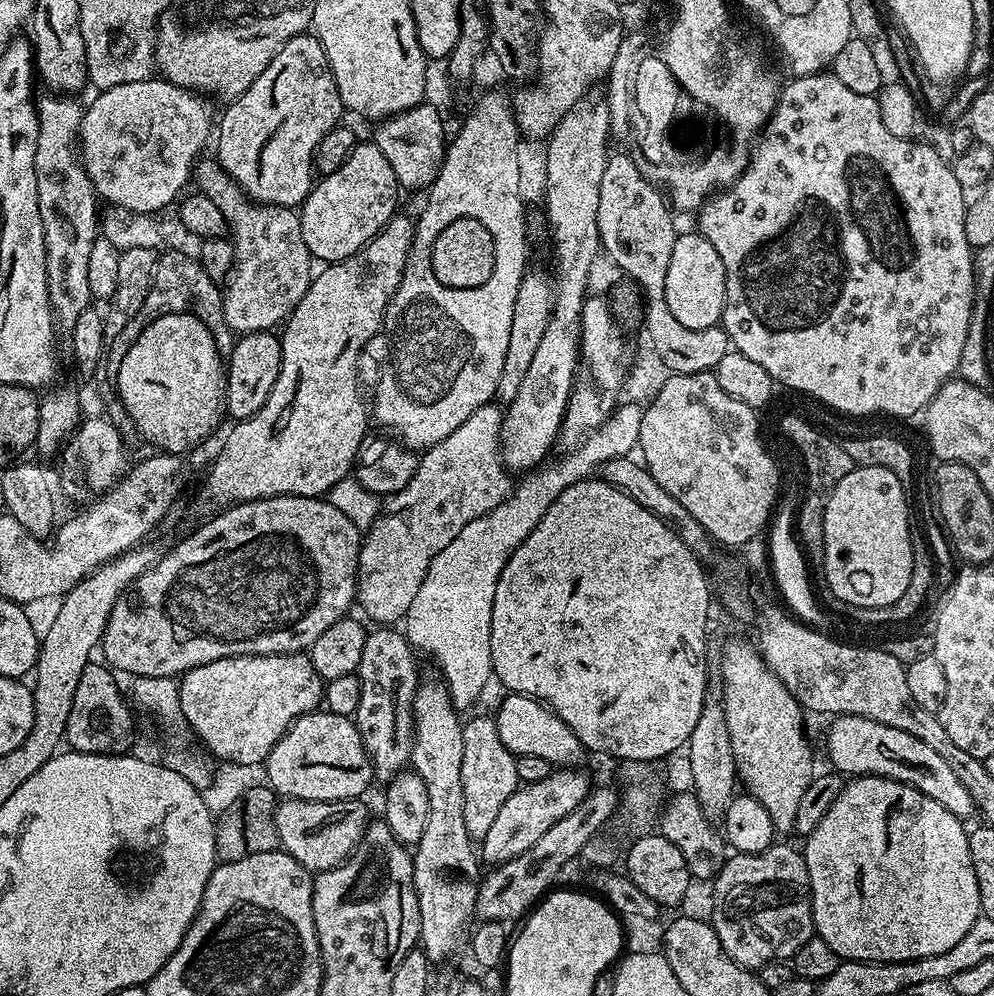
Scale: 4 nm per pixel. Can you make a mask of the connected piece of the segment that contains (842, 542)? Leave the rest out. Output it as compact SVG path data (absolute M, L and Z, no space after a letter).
M880 466L853 467L846 478L835 486L828 495L828 505L824 514L826 550L822 570L828 583L829 593L844 603L858 607L890 606L906 591L910 584L910 570L906 566L907 549L904 533L905 513L910 509L910 500L898 496L896 476L880 473Z

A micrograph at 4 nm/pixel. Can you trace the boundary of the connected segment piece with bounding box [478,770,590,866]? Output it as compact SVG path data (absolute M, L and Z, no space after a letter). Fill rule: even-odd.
M553 770L542 782L534 782L517 788L502 810L494 817L486 838L479 841L478 856L485 865L497 866L518 858L523 851L534 846L538 838L564 818L587 798L590 784L584 776L575 776L572 770ZM488 863L488 864L487 864Z

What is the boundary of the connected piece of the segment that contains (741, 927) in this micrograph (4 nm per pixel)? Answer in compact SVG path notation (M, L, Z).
M774 842L761 852L742 852L725 859L714 877L710 923L722 942L722 950L743 968L758 970L775 960L791 961L792 955L814 934L812 895L806 862L799 851L788 844Z

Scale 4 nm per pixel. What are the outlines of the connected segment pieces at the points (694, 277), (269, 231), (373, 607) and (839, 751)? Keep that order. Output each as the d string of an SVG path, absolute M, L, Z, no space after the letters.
M681 231L677 235L670 254L670 267L666 269L664 297L670 314L690 330L715 328L721 323L726 298L726 266L722 266L718 250L714 250L699 231Z
M204 158L197 163L194 184L207 194L218 210L222 210L226 232L233 246L235 264L223 289L225 322L236 334L279 329L294 306L302 302L313 280L311 262L314 257L302 239L299 215L290 208L257 204L212 158Z
M490 403L474 410L474 414L470 414L450 438L442 438L442 442L427 449L419 457L414 478L387 501L386 510L381 511L380 517L367 529L356 569L356 598L359 607L364 607L365 614L377 620L377 625L392 626L403 621L430 570L430 562L434 562L434 558L438 558L438 554L462 534L462 526L502 506L502 502L513 495L514 481L504 462L500 438L504 412L496 407L495 403Z
M838 716L831 723L828 728L828 760L837 773L852 778L881 776L897 780L906 786L914 786L914 790L922 790L926 798L934 798L934 802L946 806L950 814L961 818L977 815L970 790L962 786L947 762L931 746L918 742L914 734L906 734L906 730L894 730L894 726L882 726L882 722L861 716Z

